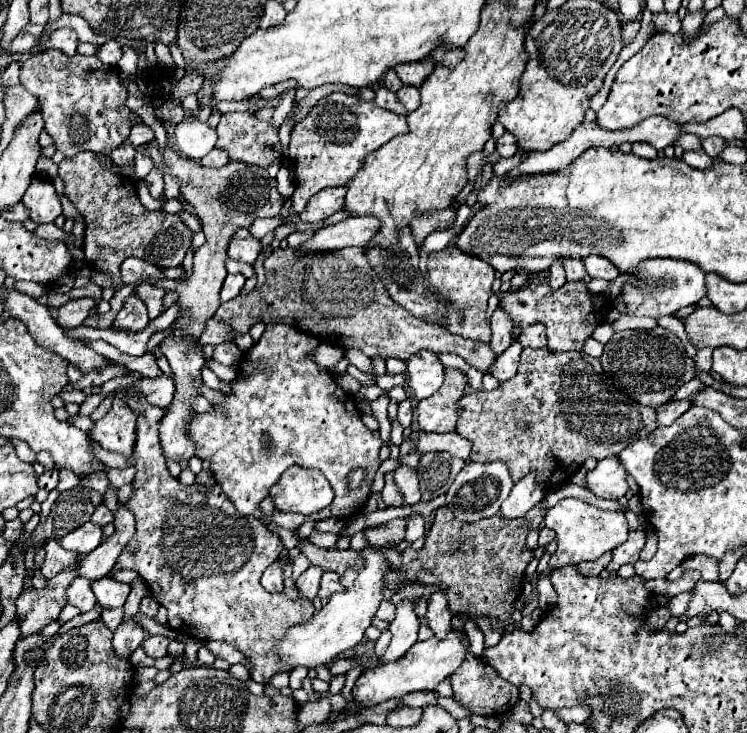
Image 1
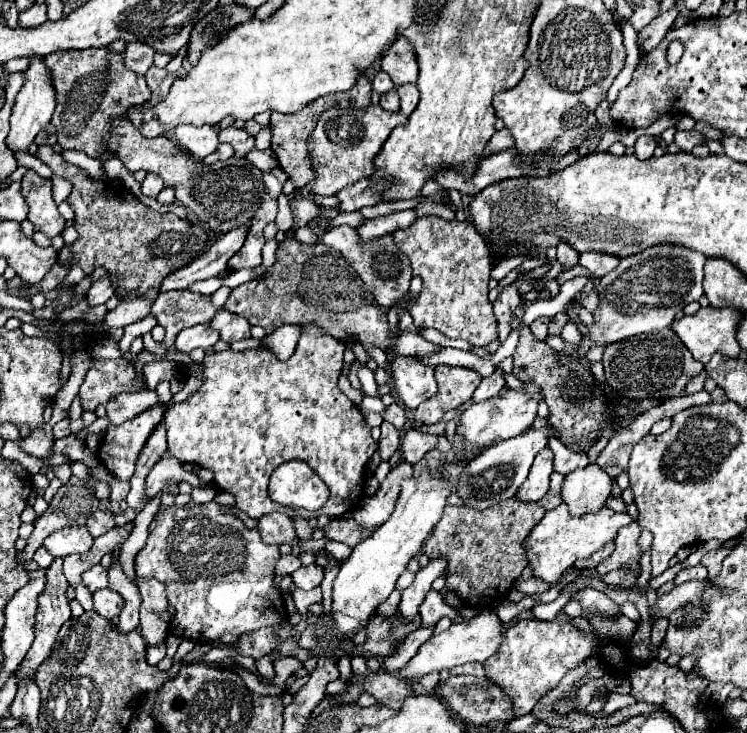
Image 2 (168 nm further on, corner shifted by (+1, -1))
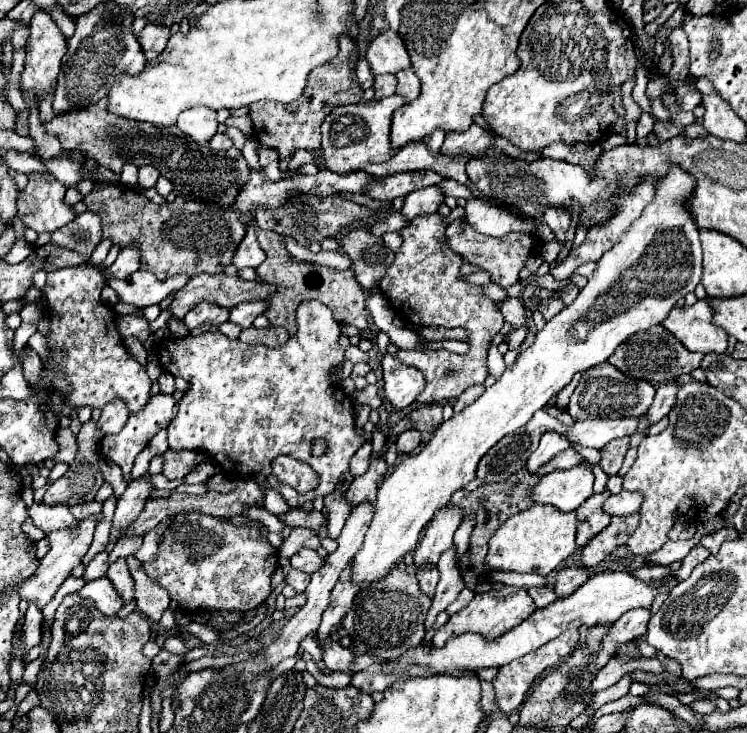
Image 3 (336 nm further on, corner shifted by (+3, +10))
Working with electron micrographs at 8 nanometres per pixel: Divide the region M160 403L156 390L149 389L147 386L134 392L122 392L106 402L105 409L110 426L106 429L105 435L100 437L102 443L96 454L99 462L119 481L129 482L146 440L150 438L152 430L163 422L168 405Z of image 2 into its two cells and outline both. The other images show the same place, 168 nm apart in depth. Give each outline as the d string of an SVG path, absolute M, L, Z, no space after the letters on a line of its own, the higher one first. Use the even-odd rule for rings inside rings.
M147 386L134 392L122 392L106 402L107 419L111 426L117 426L160 403L156 390Z
M155 404L146 411L136 415L133 419L128 419L124 423L117 426L109 426L106 429L105 435L100 437L102 443L99 450L96 451L99 462L119 481L129 482L135 471L135 464L140 451L144 448L146 440L150 438L152 430L157 428L159 423L163 422L163 418L168 405Z

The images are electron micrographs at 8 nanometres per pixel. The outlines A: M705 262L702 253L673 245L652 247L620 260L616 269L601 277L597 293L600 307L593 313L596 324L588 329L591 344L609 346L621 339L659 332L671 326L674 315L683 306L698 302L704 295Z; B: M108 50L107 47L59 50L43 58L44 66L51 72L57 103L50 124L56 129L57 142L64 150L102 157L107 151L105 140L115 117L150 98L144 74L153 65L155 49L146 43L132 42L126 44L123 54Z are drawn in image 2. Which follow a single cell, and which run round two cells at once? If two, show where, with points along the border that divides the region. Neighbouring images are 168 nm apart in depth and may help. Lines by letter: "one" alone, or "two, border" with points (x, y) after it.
A: one
B: two, border (123, 54), (123, 64), (133, 72), (143, 75)

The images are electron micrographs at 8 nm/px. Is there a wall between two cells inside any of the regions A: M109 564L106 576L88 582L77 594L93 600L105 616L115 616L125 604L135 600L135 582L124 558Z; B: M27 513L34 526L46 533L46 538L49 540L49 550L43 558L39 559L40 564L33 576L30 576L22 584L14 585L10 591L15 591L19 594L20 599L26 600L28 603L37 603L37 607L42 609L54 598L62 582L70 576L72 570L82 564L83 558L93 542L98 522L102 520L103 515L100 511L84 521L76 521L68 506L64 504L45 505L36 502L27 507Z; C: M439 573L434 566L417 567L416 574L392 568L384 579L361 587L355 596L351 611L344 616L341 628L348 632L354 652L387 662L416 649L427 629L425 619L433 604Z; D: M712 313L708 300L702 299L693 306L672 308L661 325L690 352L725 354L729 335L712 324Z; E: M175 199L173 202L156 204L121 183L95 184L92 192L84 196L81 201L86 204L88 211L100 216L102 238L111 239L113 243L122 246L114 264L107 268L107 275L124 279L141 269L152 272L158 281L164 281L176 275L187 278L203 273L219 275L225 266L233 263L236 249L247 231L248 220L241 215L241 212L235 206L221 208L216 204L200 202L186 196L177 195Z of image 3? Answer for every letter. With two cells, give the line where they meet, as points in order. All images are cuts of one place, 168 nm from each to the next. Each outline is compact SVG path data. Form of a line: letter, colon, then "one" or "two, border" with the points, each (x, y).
A: two, border (106, 576), (115, 590), (125, 603)
B: two, border (77, 523), (65, 528), (49, 531), (46, 534)
C: two, border (415, 574), (419, 588), (425, 594), (432, 597)
D: one
E: two, border (122, 247), (134, 242), (138, 245), (141, 268)

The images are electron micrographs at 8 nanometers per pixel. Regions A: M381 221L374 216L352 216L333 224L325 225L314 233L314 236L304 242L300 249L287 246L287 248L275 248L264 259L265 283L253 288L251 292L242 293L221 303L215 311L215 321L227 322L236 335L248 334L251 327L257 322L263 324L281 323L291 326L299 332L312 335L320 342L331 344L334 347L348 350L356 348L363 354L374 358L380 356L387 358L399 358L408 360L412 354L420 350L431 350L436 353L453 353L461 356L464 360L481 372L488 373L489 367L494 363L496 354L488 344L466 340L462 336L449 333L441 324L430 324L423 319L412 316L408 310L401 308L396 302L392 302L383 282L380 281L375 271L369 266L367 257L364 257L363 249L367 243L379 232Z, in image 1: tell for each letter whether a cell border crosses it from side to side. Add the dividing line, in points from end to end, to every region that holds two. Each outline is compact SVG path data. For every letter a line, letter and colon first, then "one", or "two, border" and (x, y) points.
A: two, border (362, 249), (347, 246), (314, 250), (301, 256), (297, 254), (299, 250)

